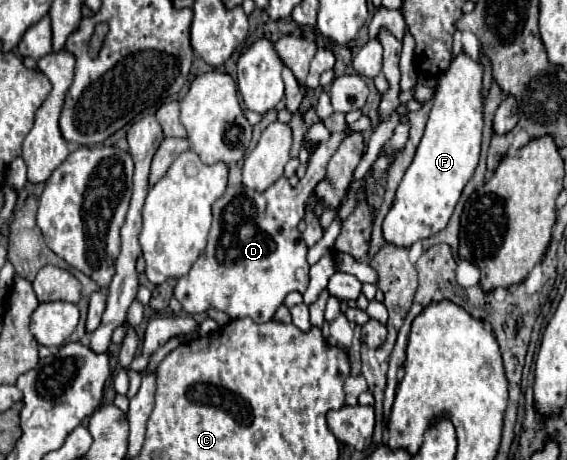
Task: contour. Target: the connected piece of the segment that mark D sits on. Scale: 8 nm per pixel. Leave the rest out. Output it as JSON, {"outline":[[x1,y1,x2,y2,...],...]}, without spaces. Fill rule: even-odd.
{"outline":[[345,130,341,134,331,134,327,142,317,146,305,176,295,188,289,186,287,178,279,178,263,194,241,184,227,188,213,206,213,226,209,230,205,252,191,266,189,274,179,278,175,286,175,298,183,304,187,314,217,308,227,312,233,320,247,316,255,322,269,322,289,292,305,292,309,284,307,246,297,224,305,216,309,194,325,176,329,158,347,134,351,132]]}

